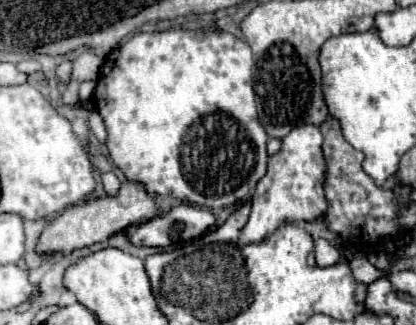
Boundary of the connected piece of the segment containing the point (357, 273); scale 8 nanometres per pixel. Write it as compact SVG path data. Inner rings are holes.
M364 258L352 260L352 262L350 262L350 268L352 268L354 278L356 278L358 282L364 282L364 284L370 284L374 278L382 276L382 272L380 272L376 266L372 266L368 260L364 260Z

